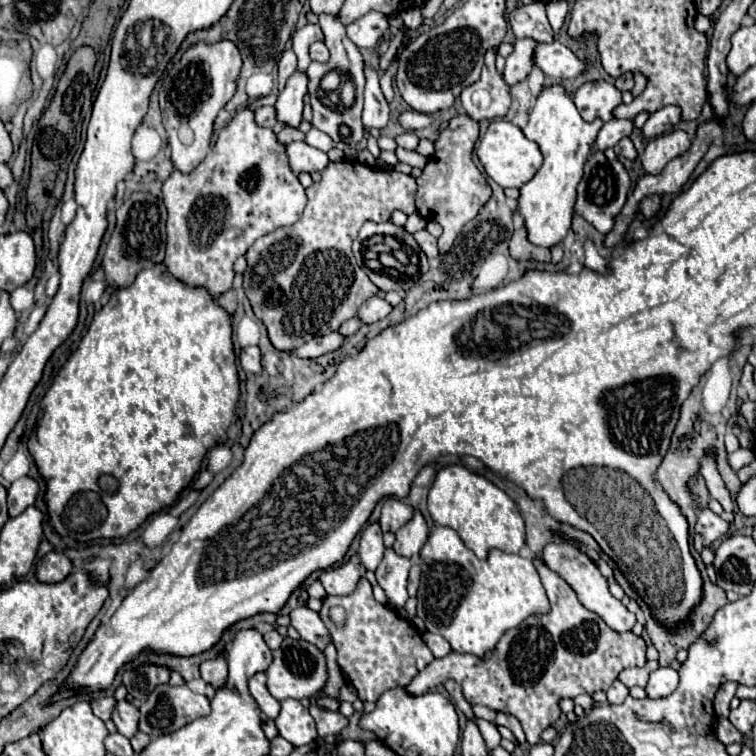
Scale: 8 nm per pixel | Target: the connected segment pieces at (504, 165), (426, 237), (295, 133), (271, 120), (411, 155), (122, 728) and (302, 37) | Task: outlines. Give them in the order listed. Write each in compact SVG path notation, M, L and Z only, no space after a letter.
M493 120L489 124L485 136L479 140L477 158L483 164L485 174L489 178L493 178L501 188L523 186L527 180L531 180L531 176L535 176L535 172L539 170L539 166L543 162L539 146L535 142L527 140L525 134L507 120Z
M419 230L419 232L415 232L413 236L415 236L417 244L421 246L421 250L425 252L427 258L435 258L435 256L439 254L439 252L437 252L437 238L431 236L427 230Z
M283 128L279 134L277 134L277 140L283 144L283 146L287 146L287 144L291 144L293 140L303 140L305 136L301 134L301 130L295 130L295 128Z
M273 106L257 108L257 110L255 110L255 122L257 122L257 126L273 128L273 124L277 122L277 120L275 120L275 110L273 110Z
M401 147L395 149L395 154L400 162L409 164L410 166L418 167L423 170L428 162L428 158L421 156L416 151L408 151Z
M119 700L117 706L113 708L113 716L111 716L119 734L123 734L127 738L131 738L137 732L137 718L139 718L139 710L129 700Z
M307 24L305 28L295 32L295 36L293 36L293 50L295 50L297 58L299 58L299 62L297 62L299 72L303 72L307 68L307 64L311 62L311 58L309 58L309 44L315 42L315 40L323 40L321 28L317 24Z

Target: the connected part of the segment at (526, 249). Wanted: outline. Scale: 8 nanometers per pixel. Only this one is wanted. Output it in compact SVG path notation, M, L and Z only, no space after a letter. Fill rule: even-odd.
M519 228L509 244L509 252L515 260L535 260L535 262L549 262L551 254L547 248L539 248L527 240L527 234L523 228Z

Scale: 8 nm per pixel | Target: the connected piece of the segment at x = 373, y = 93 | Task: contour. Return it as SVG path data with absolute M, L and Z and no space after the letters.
M367 66L367 84L365 84L365 108L363 108L363 126L365 128L385 128L389 122L389 104L383 98L379 88L379 74Z

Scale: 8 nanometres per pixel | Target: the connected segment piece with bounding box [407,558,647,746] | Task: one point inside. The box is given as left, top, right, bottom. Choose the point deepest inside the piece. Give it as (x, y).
(569, 651)

